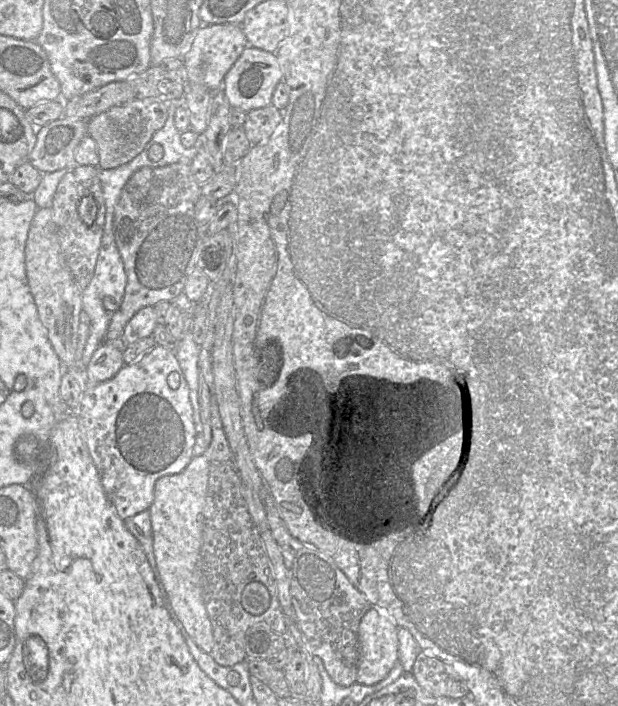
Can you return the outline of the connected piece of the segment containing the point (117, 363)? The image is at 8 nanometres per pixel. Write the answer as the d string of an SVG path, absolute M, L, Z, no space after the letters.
M104 341L93 353L85 371L88 383L105 382L124 366L123 347L118 342Z

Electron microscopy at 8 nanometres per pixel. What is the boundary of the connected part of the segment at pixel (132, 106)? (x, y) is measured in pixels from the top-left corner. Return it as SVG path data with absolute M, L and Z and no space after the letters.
M144 98L115 106L88 120L88 134L96 141L99 169L113 169L130 162L144 151L155 132L168 118L167 102L157 98Z

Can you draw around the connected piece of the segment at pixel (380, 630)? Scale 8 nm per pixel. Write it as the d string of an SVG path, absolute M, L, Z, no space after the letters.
M371 607L359 624L359 664L356 681L372 685L382 680L398 661L397 625L378 608Z

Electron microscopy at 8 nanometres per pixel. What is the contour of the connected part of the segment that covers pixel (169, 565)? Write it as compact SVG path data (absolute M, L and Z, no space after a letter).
M194 456L179 474L159 478L155 484L154 502L149 509L156 560L156 569L152 566L151 569L164 607L179 631L187 633L208 654L213 647L213 632L202 594L200 550L209 467L210 461L205 456Z

